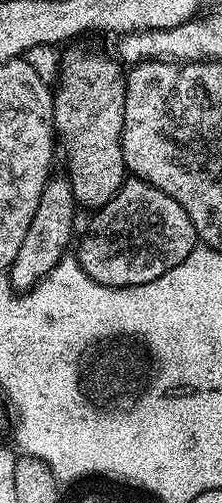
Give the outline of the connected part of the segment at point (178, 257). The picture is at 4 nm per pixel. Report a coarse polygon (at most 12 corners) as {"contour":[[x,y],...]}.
{"contour":[[142,179],[93,215],[84,273],[135,287],[200,243],[188,213]]}

